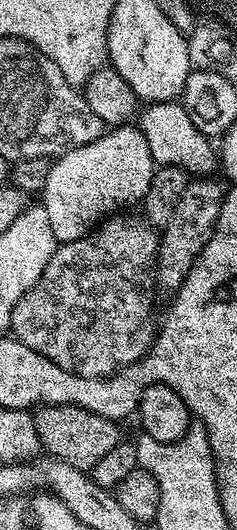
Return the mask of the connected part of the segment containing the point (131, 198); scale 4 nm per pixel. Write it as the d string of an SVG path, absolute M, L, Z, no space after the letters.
M127 123L109 128L88 145L57 156L42 192L42 205L58 243L78 240L126 205L148 195L156 164L139 127Z

